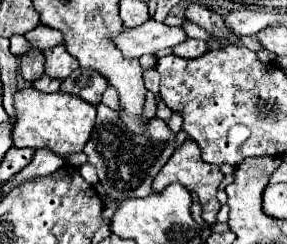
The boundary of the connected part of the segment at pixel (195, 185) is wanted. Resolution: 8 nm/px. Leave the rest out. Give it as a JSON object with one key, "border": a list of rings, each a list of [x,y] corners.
{"border":[[[187,138],[177,150],[175,150],[175,154],[171,156],[171,160],[159,170],[159,174],[155,176],[155,180],[153,180],[153,192],[161,192],[167,184],[173,184],[173,182],[179,182],[179,184],[183,184],[189,192],[193,192],[193,194],[197,194],[197,198],[199,198],[199,202],[201,202],[201,218],[207,222],[207,224],[215,224],[217,222],[217,212],[219,212],[219,202],[217,202],[217,186],[219,186],[219,182],[223,180],[223,174],[221,174],[221,170],[219,170],[219,166],[215,166],[215,164],[207,164],[207,162],[203,162],[203,158],[201,158],[201,152],[199,152],[199,146],[191,140],[191,138]]]}

